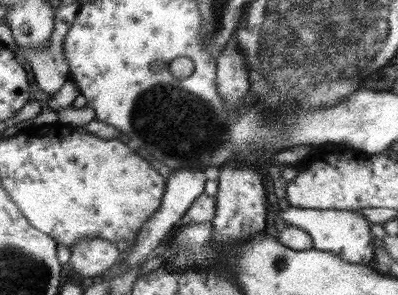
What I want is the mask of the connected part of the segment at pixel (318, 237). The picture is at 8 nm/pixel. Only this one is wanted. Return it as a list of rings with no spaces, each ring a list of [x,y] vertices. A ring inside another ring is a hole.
[[[288,207],[278,212],[280,224],[287,224],[303,229],[313,240],[313,249],[329,252],[343,258],[345,262],[359,266],[373,265],[375,245],[371,233],[371,221],[367,217],[351,210],[317,210],[311,208]]]

